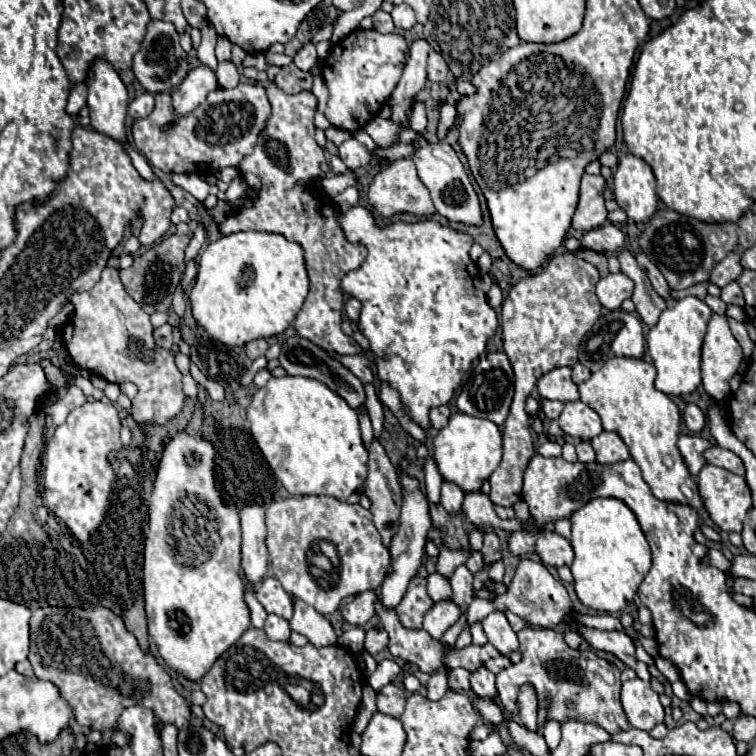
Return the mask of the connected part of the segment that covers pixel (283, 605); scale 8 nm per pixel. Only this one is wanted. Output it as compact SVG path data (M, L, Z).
M265 578L255 596L267 612L277 614L285 620L291 620L291 616L293 616L293 598L283 590L283 586L277 578Z

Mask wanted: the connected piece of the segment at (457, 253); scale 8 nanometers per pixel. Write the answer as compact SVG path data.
M353 206L347 212L341 212L339 224L351 244L363 244L367 248L365 262L355 272L343 276L341 288L363 304L357 326L371 344L371 352L375 354L377 362L377 376L379 380L385 380L395 390L399 390L407 414L423 430L427 430L429 410L443 406L453 398L463 374L485 350L487 340L499 326L497 312L487 304L487 296L481 290L479 268L469 258L473 238L433 220L417 224L399 222L387 228L379 228L373 222L371 212L363 206Z

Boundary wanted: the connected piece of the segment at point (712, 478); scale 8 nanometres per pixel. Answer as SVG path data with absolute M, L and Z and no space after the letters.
M705 464L699 472L697 486L711 520L725 532L741 532L745 512L751 508L751 492L745 478Z

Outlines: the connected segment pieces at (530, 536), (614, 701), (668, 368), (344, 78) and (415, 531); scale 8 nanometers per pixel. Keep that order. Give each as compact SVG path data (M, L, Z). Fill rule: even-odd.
M549 530L513 532L509 536L509 550L513 556L525 556L535 552L545 566L569 566L573 562L573 548L569 540Z
M527 628L527 630L521 630L517 636L519 636L523 658L497 674L499 704L507 714L513 716L519 712L519 690L521 690L521 686L531 684L537 692L539 706L545 700L549 702L547 720L555 720L555 722L563 724L565 720L569 720L569 718L575 720L575 716L579 716L579 720L591 720L591 724L599 724L599 728L607 730L609 734L629 728L627 716L625 716L621 700L619 700L621 680L619 680L619 670L615 666L597 658L591 652L581 652L581 650L569 648L563 640L563 634L557 630ZM591 660L595 660L601 668L613 672L613 676L615 676L613 686L607 684L601 678L601 674L597 674L589 668Z
M693 296L677 300L659 318L659 322L647 334L647 350L657 368L655 388L667 396L687 396L701 384L701 344L711 318L711 308Z
M357 28L351 36L345 36L339 44L333 44L321 68L321 76L329 90L329 100L325 106L327 120L335 128L347 132L357 132L363 128L375 116L375 106L383 106L397 86L403 74L407 50L407 40L401 34L379 34L375 28Z
M399 472L399 482L403 484L403 506L401 506L401 516L399 516L399 530L391 538L391 544L389 544L391 572L381 584L379 602L381 602L383 610L397 608L399 600L405 596L411 578L417 574L417 570L423 564L427 534L429 534L431 526L433 526L431 524L431 516L429 516L429 502L427 502L427 496L423 494L423 490L419 486L419 480L415 476L411 476L411 474L407 474L407 472Z

